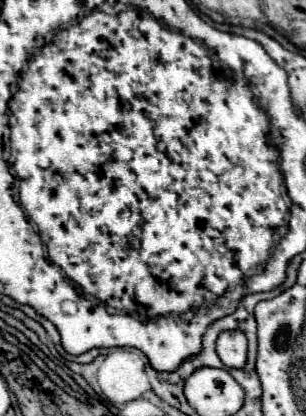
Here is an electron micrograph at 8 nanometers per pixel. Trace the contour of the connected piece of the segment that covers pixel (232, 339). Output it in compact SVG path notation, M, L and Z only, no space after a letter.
M221 331L217 353L227 367L243 367L247 361L247 337L243 331Z

